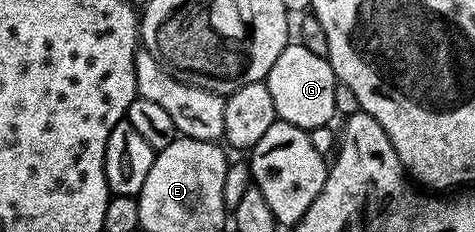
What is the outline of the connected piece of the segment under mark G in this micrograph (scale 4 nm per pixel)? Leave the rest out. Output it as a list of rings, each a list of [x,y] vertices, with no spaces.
[[[296,42],[286,44],[263,81],[269,87],[271,102],[275,102],[277,118],[306,130],[329,124],[337,112],[339,81],[328,59],[318,52],[312,52]]]

